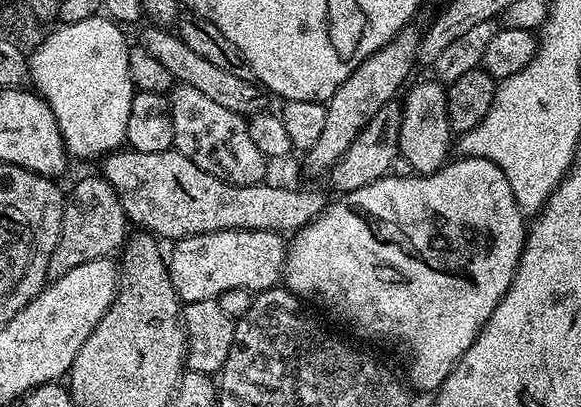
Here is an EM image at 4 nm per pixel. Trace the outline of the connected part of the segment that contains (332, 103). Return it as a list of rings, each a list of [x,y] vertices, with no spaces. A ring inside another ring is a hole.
[[[412,25],[403,27],[386,46],[366,57],[366,61],[362,61],[362,65],[358,65],[358,69],[354,69],[354,73],[350,73],[350,77],[346,77],[346,81],[342,81],[342,85],[338,85],[335,93],[326,100],[326,122],[322,128],[322,137],[318,137],[317,143],[302,155],[306,174],[323,176],[331,171],[346,149],[354,145],[354,137],[358,137],[358,133],[370,125],[374,113],[381,111],[401,94],[402,88],[409,82],[408,74],[412,66],[417,66],[420,53],[422,35],[414,28]]]

